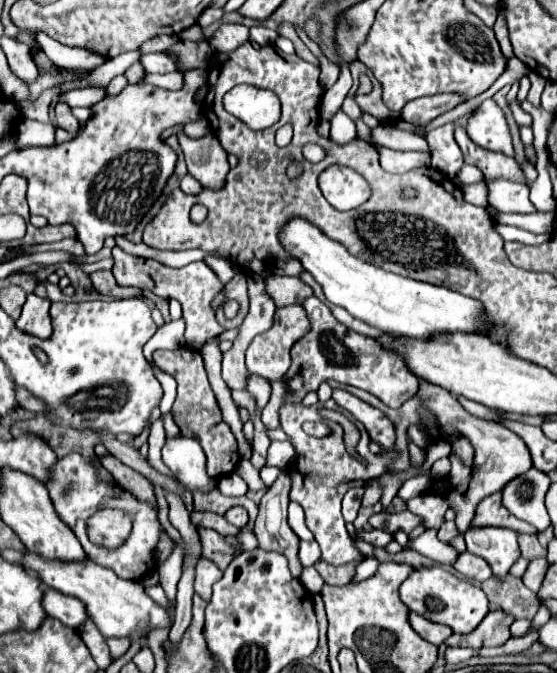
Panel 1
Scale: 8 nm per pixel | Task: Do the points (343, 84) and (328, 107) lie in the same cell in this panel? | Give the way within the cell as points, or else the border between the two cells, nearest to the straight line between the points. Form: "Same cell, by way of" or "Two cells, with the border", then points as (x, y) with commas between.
Same cell, by way of (338, 96)

